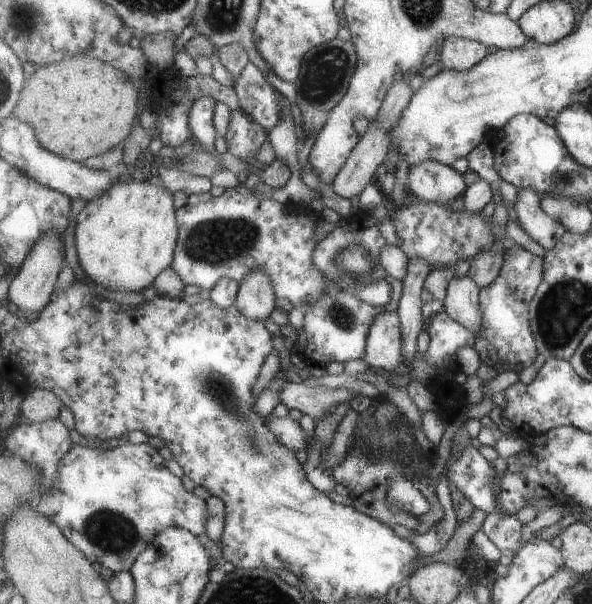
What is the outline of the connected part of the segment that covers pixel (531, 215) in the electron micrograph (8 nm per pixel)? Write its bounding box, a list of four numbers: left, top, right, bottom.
[516,188,567,250]

